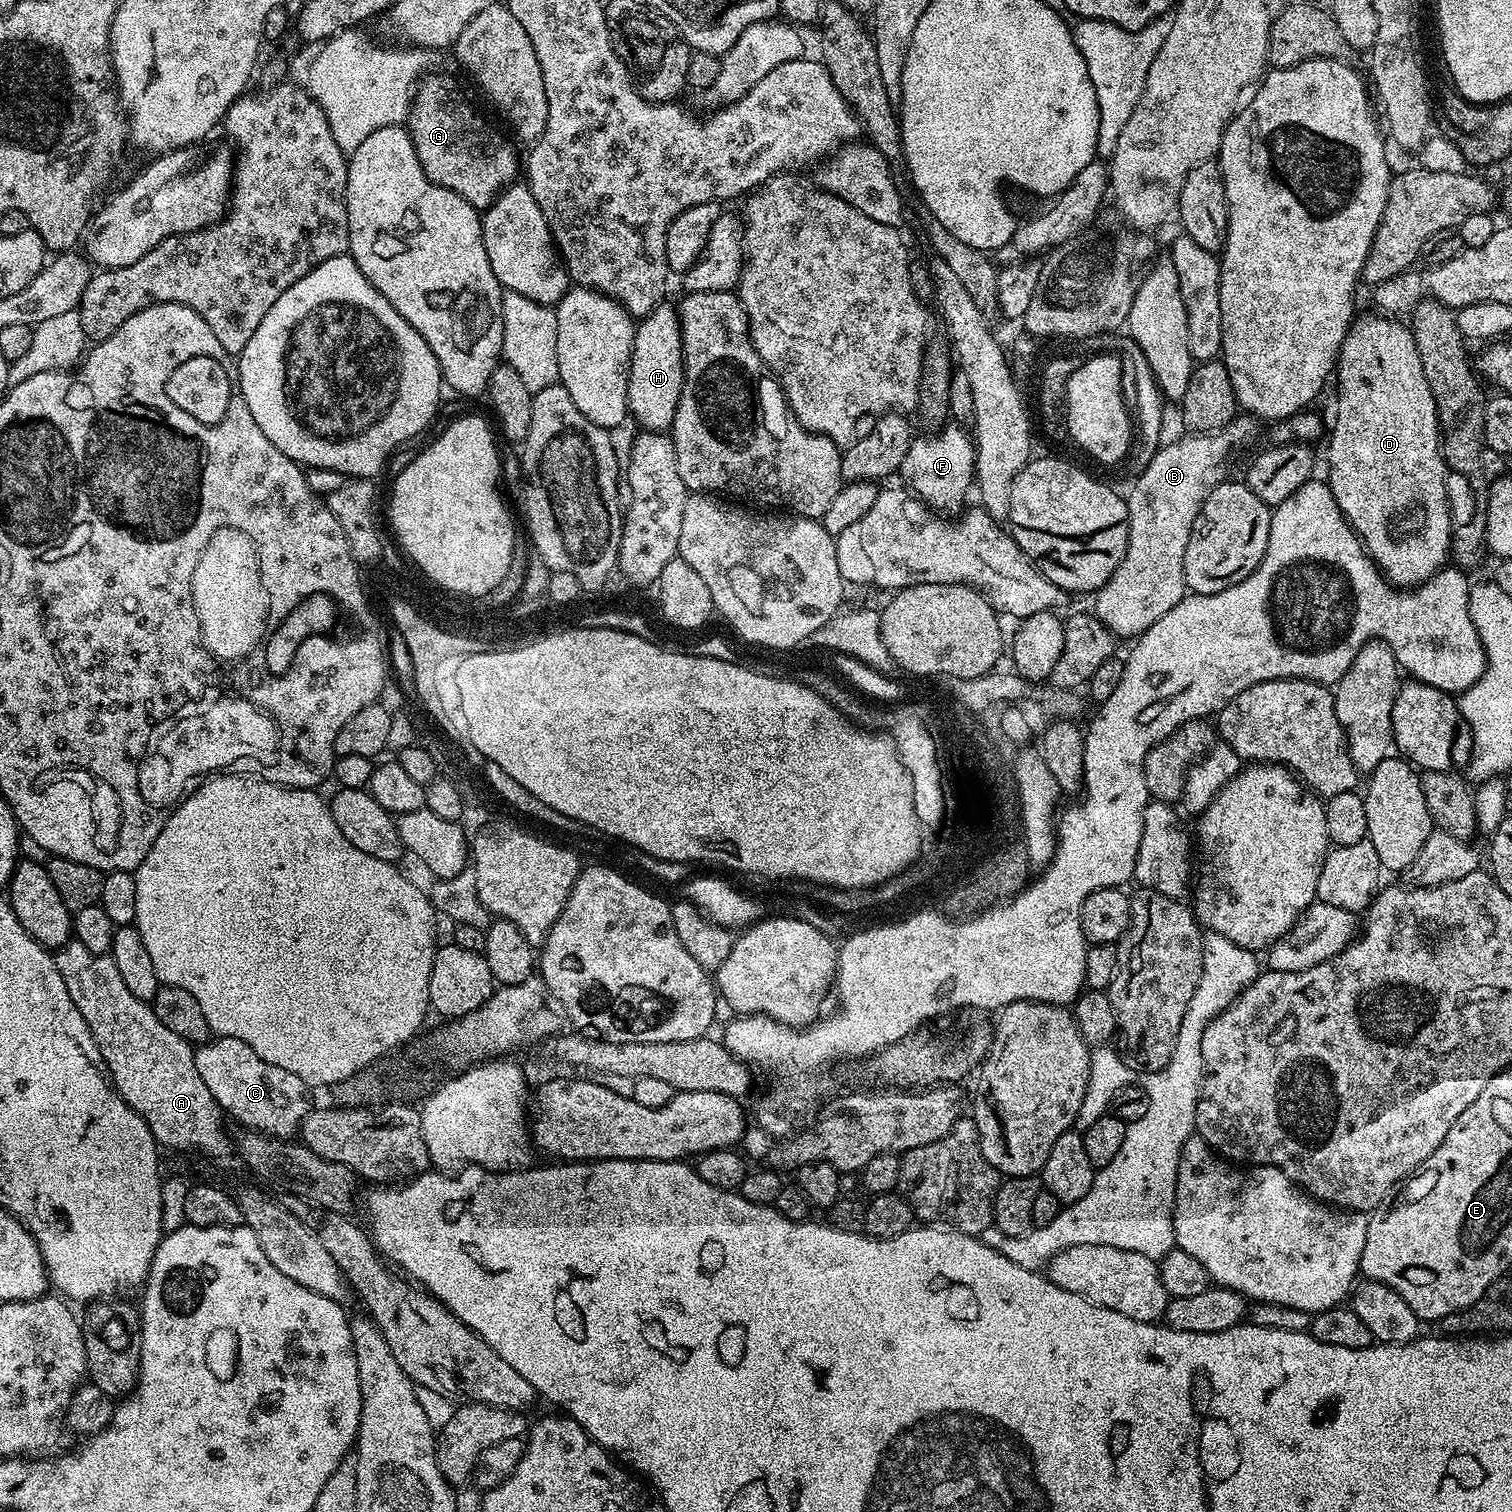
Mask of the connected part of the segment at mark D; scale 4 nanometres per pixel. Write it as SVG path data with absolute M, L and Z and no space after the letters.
M1388 314L1376 316L1357 315L1348 326L1348 333L1336 357L1334 384L1340 397L1336 400L1336 429L1327 437L1328 440L1328 489L1334 494L1334 502L1338 502L1340 513L1348 519L1348 525L1360 535L1360 540L1368 550L1377 568L1384 573L1384 579L1400 590L1408 590L1419 586L1435 576L1450 560L1450 549L1454 535L1452 512L1448 509L1448 488L1444 485L1446 465L1444 453L1440 450L1440 419L1434 406L1434 394L1430 394L1430 382L1426 382L1426 374L1422 370L1422 358L1418 358L1418 346L1414 346L1414 334L1407 323L1399 324L1399 319Z

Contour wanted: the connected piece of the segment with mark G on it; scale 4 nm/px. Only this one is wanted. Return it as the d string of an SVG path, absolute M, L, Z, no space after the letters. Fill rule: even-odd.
M425 75L420 81L406 121L418 162L422 162L422 170L426 170L428 178L438 186L454 190L454 194L466 198L470 206L486 210L517 179L516 171L519 168L521 171L522 156L502 133L495 132L472 109L454 77L436 75Z

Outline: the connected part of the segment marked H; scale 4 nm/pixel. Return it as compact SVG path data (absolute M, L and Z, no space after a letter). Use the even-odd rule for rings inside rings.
M661 302L637 323L632 361L628 367L628 411L643 431L667 433L674 422L684 385L684 347L680 313Z

